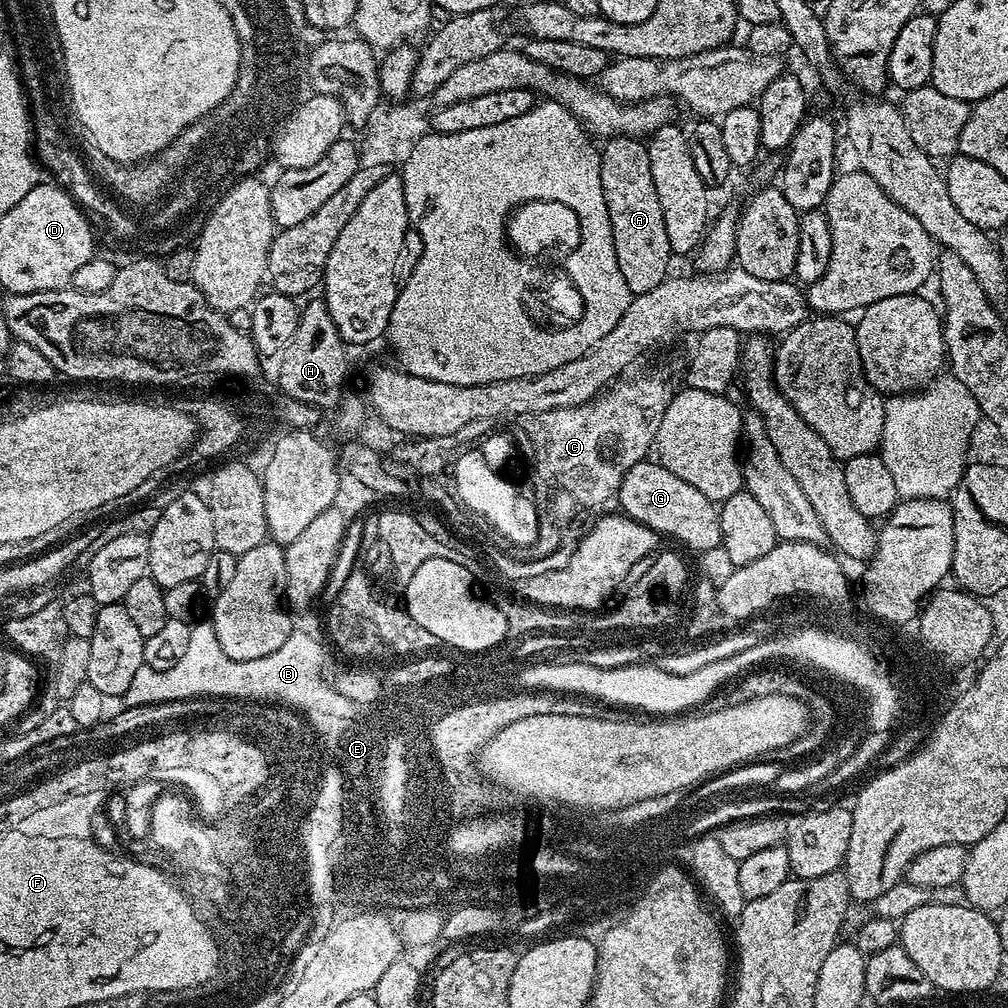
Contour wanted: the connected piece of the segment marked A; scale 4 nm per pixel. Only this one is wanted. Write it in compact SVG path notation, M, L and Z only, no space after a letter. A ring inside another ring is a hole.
M614 136L603 141L599 149L602 194L606 198L606 210L610 210L610 230L614 230L614 255L618 258L618 270L626 278L626 286L633 296L646 294L667 280L668 267L674 263L670 250L670 237L666 235L666 218L662 218L662 202L658 202L658 190L654 190L654 174L650 174L650 154L643 139L630 136Z

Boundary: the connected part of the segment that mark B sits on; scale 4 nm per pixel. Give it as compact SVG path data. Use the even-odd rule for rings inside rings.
M196 622L190 630L190 647L186 655L170 666L170 670L150 670L143 667L134 674L130 686L122 700L127 707L138 707L165 697L184 696L190 692L232 692L245 695L275 696L287 707L298 708L306 714L305 719L311 729L318 729L327 721L342 720L343 713L351 715L356 709L355 701L349 697L337 696L319 680L319 669L328 658L323 646L306 630L294 628L282 646L264 658L254 658L250 662L238 662L229 658L218 646L214 626L210 622Z

